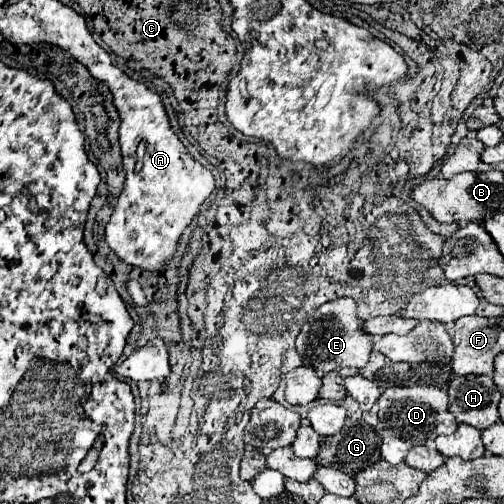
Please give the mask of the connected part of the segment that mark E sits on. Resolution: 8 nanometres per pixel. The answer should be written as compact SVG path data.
M336 298L314 310L296 338L296 350L302 356L304 364L308 366L310 358L312 368L320 374L326 374L342 366L364 368L372 352L372 342L370 336L364 334L364 330L360 330L360 320L356 316L356 302L352 298Z

